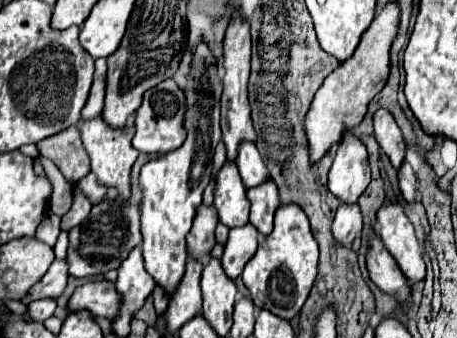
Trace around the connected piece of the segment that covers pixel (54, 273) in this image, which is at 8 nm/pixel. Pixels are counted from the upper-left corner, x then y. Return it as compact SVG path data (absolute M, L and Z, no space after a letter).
M55 259L55 263L45 273L45 277L35 287L31 287L25 303L31 303L31 301L43 299L43 297L59 297L67 287L67 277L69 277L69 267L67 267L65 259L63 261Z

